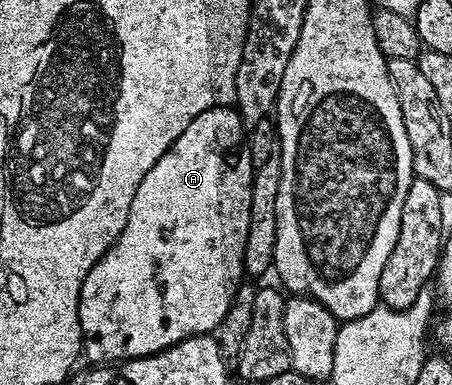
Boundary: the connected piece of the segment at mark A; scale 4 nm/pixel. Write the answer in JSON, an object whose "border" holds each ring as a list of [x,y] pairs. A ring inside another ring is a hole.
{"border":[[[218,103],[215,107],[195,115],[195,119],[191,119],[191,123],[183,127],[183,135],[179,135],[179,139],[175,139],[175,143],[171,143],[169,150],[153,164],[151,171],[143,175],[143,183],[139,183],[129,204],[129,214],[119,239],[115,239],[112,247],[97,260],[95,267],[87,271],[87,279],[83,279],[83,287],[79,295],[79,323],[84,360],[89,360],[89,363],[94,366],[100,367],[106,363],[120,363],[136,357],[155,355],[188,337],[212,334],[223,319],[223,315],[227,315],[227,307],[231,307],[243,277],[243,247],[247,243],[249,230],[249,204],[253,190],[254,170],[249,164],[248,156],[243,155],[241,117],[238,116],[236,108],[226,105]]]}

